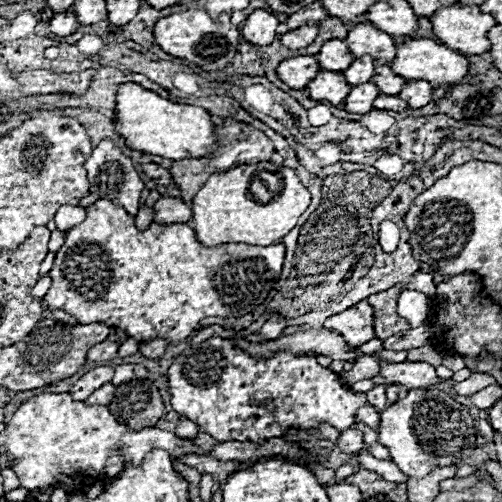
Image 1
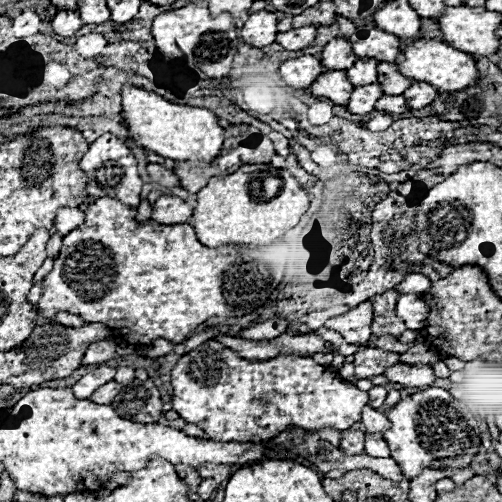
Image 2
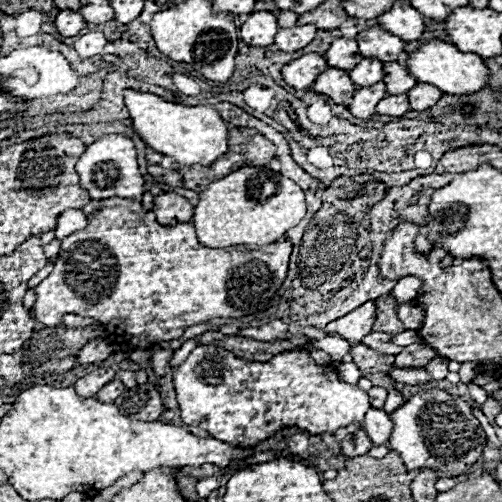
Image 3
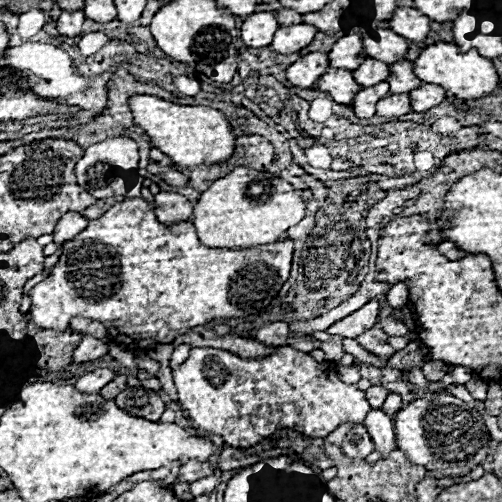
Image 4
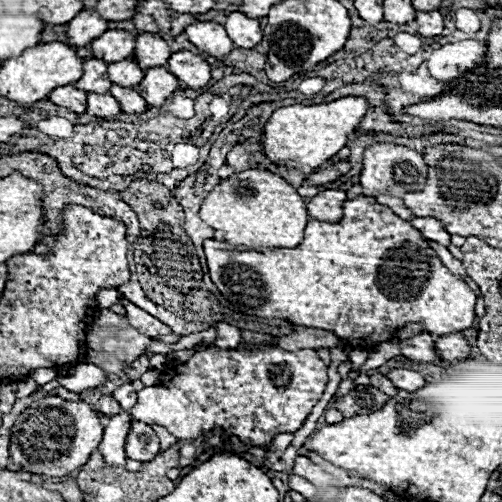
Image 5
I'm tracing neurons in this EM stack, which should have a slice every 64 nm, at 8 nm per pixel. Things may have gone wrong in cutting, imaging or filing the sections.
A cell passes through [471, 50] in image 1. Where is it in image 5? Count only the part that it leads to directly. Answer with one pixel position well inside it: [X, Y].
[11, 34]

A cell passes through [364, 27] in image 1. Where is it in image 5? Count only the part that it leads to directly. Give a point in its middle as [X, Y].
[117, 44]

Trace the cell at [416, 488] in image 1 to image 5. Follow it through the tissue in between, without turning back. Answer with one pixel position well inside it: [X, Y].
[69, 490]

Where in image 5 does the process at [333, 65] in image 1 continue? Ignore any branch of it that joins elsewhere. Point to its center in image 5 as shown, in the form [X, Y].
[151, 52]

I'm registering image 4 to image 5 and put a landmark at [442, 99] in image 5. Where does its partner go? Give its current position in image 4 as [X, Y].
[59, 99]

